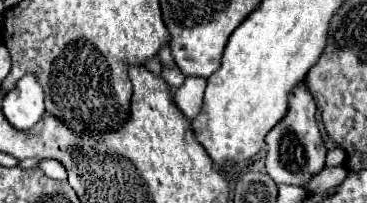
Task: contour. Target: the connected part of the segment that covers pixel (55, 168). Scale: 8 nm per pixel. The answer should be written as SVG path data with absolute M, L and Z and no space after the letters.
M41 160L41 162L37 164L37 168L43 170L43 174L45 174L45 176L51 176L51 178L59 178L59 180L65 180L65 178L67 178L65 168L63 168L57 160Z

